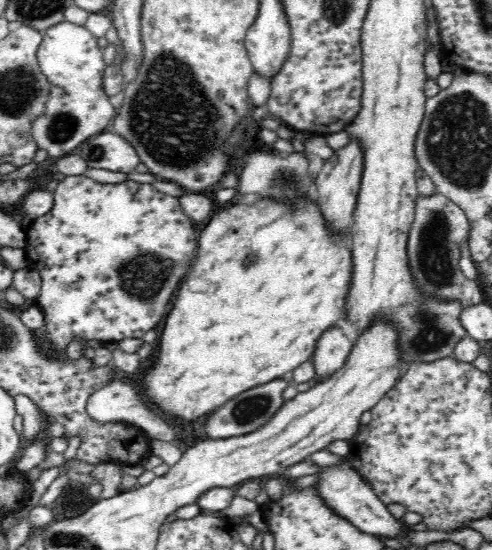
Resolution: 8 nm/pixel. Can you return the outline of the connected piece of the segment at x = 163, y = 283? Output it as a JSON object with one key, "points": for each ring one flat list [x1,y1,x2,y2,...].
{"points":[[83,175,66,176,57,184,54,191,54,204,47,215,32,220,25,228,28,267,39,272,42,279,40,296,35,299,35,305,39,306,44,313,44,327,40,332,41,338,45,339,53,351,63,351,73,339,86,342,90,339,99,339,107,345,117,343,121,339,139,339,145,333,154,329,165,319,171,311,174,295,179,291,179,281,190,270,197,255,198,239,193,228,191,219,183,213,179,205,179,198,157,191,153,184,143,184,134,180,127,180,118,184,104,184]]}

